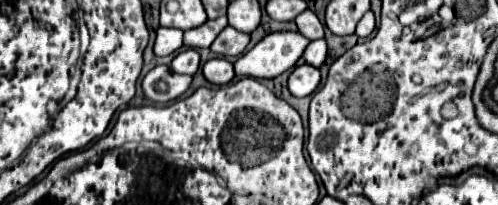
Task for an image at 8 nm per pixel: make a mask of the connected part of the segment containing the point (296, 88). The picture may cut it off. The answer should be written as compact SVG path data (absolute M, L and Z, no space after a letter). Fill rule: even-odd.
M302 63L292 69L288 77L288 91L294 97L306 97L314 93L318 83L320 83L320 71L308 63Z

